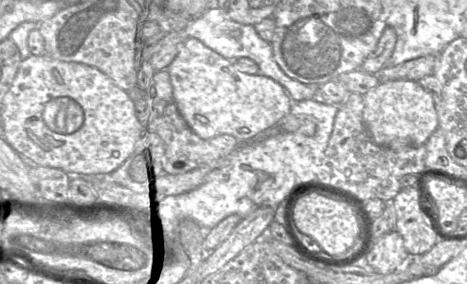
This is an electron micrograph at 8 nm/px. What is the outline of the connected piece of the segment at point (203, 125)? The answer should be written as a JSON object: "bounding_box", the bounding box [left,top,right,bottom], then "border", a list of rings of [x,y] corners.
{"bounding_box":[169,37,292,143],"border":[[[189,37],[169,72],[177,107],[189,127],[202,139],[232,135],[240,143],[247,143],[274,126],[292,107],[292,100],[276,81],[263,75],[249,75],[239,71],[233,61],[224,58],[196,38]]]}

